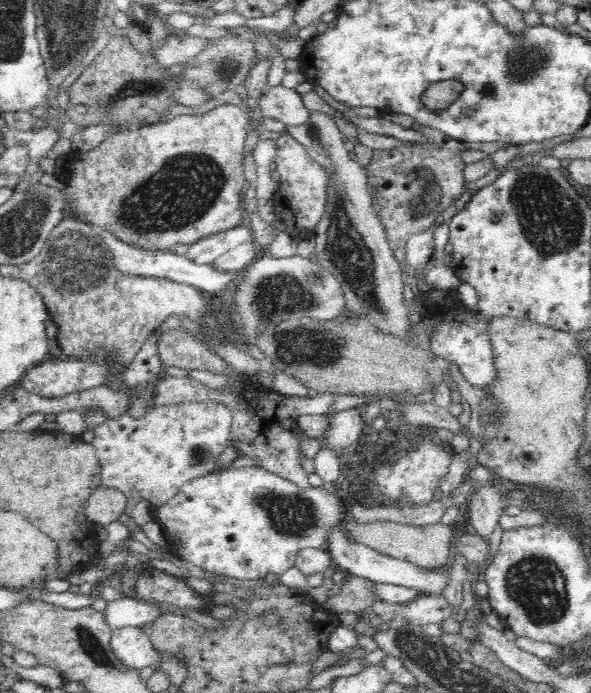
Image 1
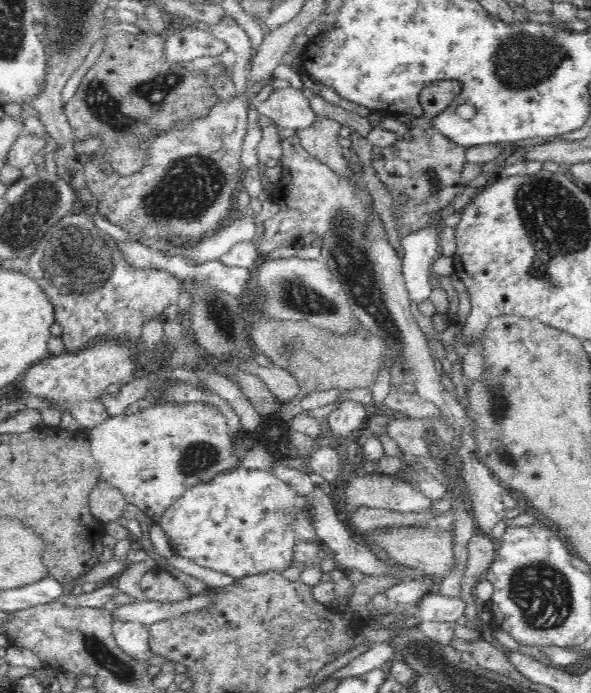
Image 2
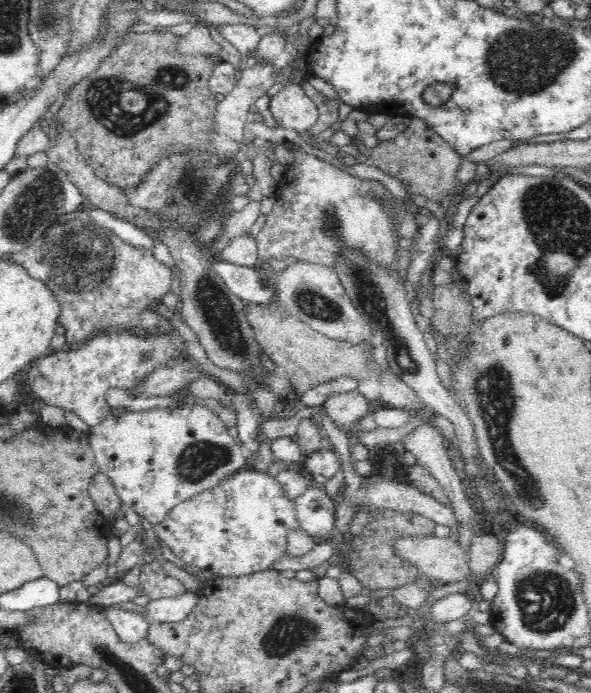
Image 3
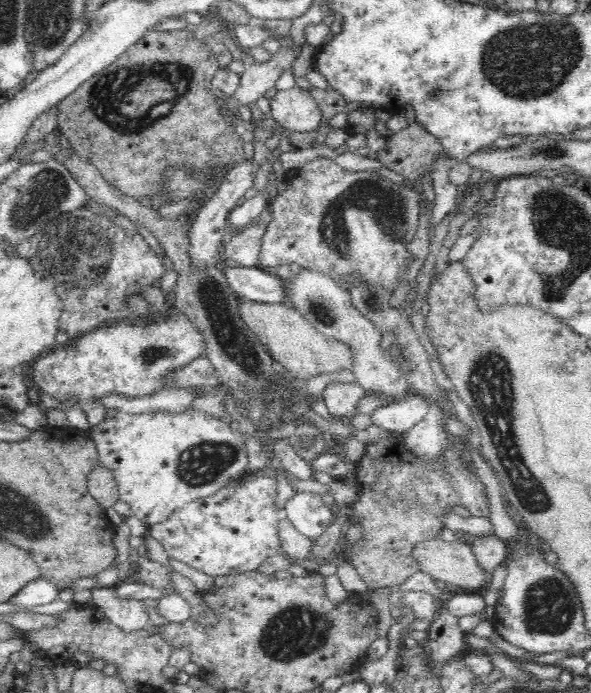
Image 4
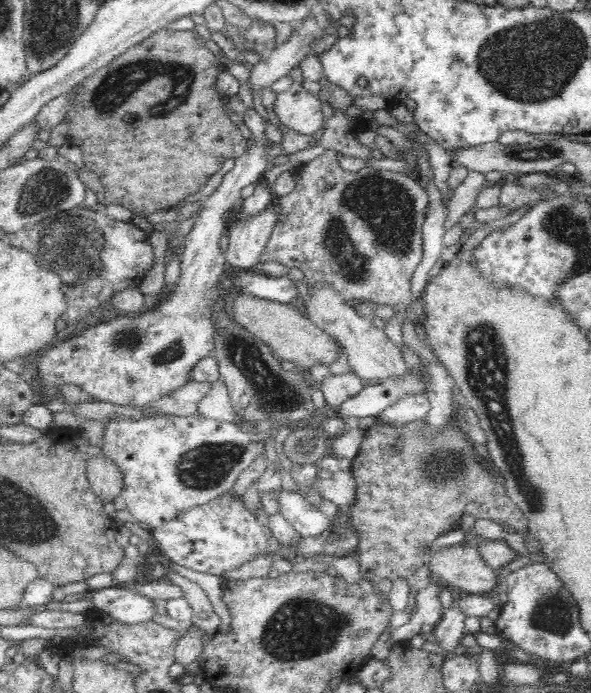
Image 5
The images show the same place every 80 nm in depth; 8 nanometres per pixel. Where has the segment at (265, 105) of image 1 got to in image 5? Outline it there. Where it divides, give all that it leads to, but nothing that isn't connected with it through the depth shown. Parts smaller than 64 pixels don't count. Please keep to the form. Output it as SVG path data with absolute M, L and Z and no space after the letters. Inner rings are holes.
M298 76L288 90L277 94L273 110L284 130L312 136L324 126L322 102L304 89L300 80L302 76Z

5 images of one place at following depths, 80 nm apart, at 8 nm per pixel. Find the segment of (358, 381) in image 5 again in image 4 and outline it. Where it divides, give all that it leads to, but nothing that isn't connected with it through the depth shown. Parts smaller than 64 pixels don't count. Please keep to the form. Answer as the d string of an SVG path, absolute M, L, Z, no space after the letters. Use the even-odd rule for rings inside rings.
M330 381L321 392L330 414L336 417L351 419L355 404L366 394L366 389L358 381Z

